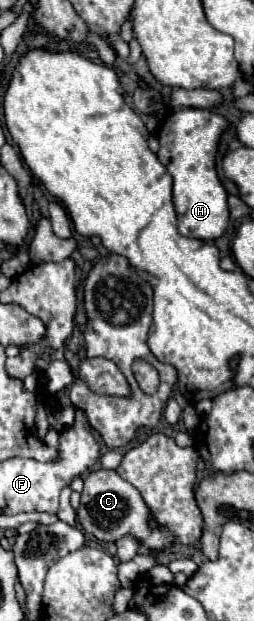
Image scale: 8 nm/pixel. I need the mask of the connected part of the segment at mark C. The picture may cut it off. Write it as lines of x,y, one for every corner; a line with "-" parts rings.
100,468
96,472
90,472
90,476
84,480
82,500
80,500
80,508
76,510
76,518
78,518
80,526
84,528
84,532
88,532
96,540
108,542
108,544
110,542
116,544
120,538
132,536
146,548
158,552
158,550
164,550
176,542
176,538
170,530
150,526
152,512
148,510
140,492
130,482
120,478
116,474
116,470

